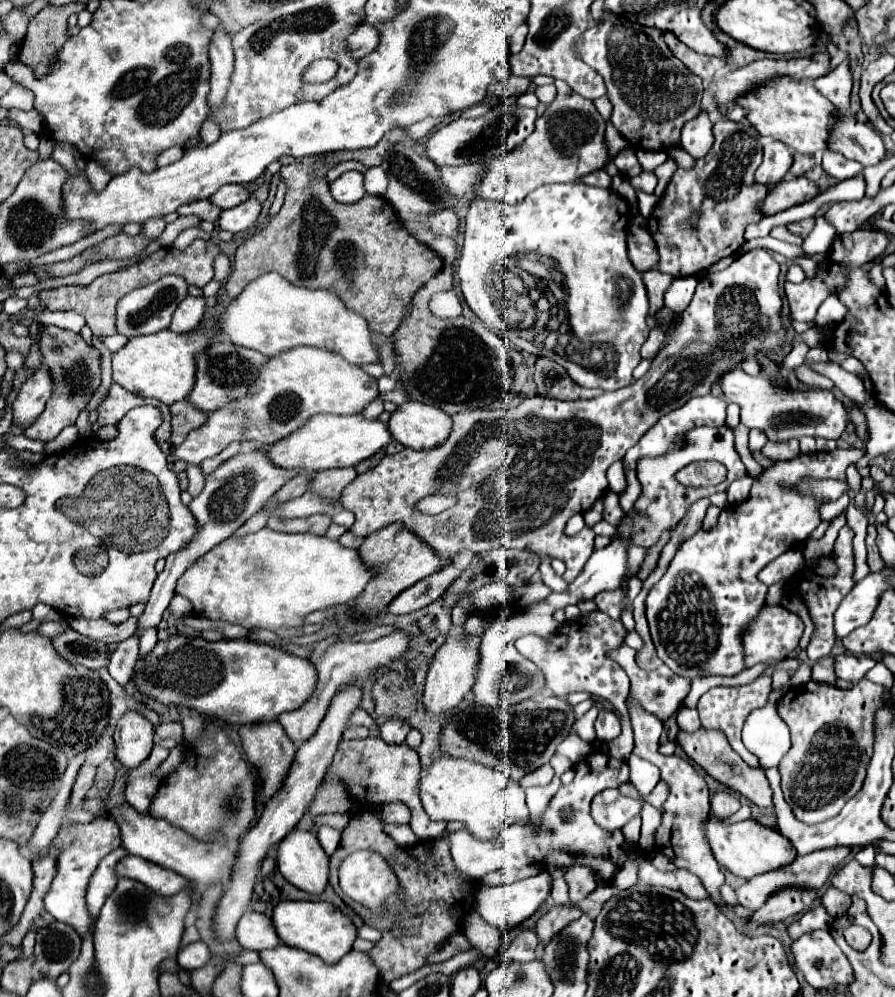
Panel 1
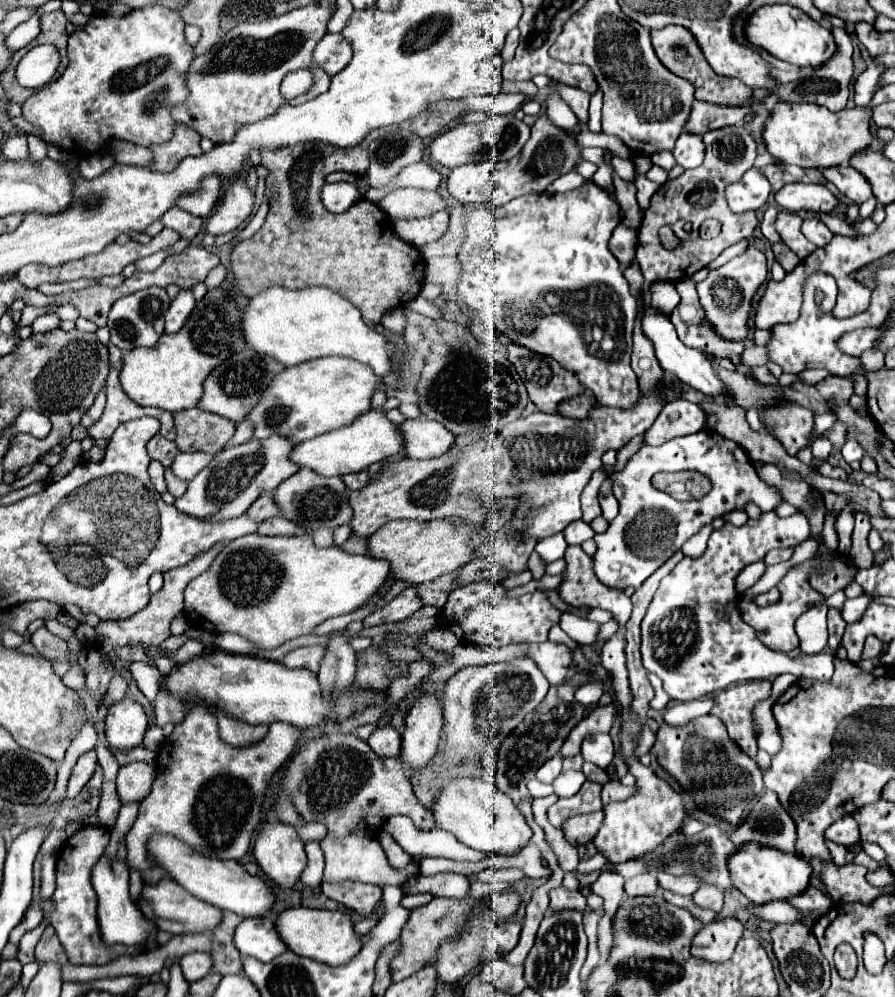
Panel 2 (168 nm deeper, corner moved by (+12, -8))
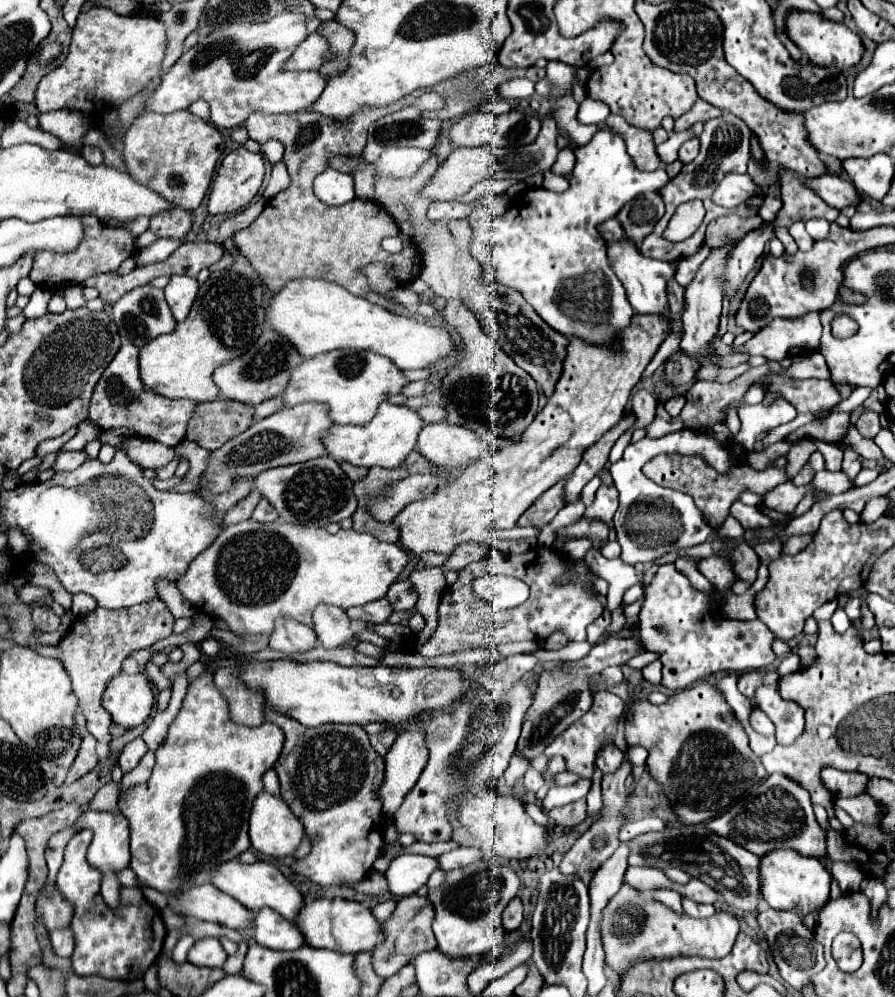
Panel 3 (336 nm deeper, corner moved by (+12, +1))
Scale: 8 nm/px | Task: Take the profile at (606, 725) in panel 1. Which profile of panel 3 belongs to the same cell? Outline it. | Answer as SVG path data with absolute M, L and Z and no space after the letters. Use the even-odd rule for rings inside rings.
M605 744L603 750L607 750L609 754L597 754L595 764L603 770L603 772L615 772L623 760L623 752L615 746L615 744Z

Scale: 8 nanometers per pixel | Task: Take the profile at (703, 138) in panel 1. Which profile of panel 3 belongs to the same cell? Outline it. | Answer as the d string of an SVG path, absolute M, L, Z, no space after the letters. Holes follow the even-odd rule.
M693 136L693 138L687 140L687 142L683 142L683 146L679 148L679 160L681 160L683 164L691 162L697 154L699 154L699 138L697 138L697 136Z

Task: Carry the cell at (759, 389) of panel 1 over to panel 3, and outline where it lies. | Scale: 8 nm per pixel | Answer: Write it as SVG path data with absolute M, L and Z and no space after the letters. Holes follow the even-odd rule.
M623 238L621 242L615 242L615 244L607 244L607 250L609 250L613 270L617 272L619 280L623 282L623 286L627 290L627 298L629 298L631 306L635 308L635 312L649 314L649 316L669 316L667 282L675 276L677 266L661 262L661 260L647 260L645 256L641 256L639 248L633 242L629 242L627 238Z

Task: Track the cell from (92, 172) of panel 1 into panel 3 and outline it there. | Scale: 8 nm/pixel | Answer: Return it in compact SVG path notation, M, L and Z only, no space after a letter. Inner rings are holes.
M83 146L81 156L83 156L89 164L93 164L93 166L99 166L99 164L103 162L103 154L101 154L101 150L95 148L95 146Z

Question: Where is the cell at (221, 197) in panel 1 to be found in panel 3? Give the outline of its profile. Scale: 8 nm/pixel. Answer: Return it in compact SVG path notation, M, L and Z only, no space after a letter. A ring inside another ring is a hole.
M189 110L173 114L145 112L123 136L127 172L173 206L185 210L195 210L203 202L223 148L225 142L221 132Z

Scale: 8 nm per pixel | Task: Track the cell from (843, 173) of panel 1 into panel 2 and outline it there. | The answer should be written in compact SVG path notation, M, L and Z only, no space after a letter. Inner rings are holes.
M837 165L837 167L831 167L831 169L823 169L823 175L825 175L827 181L831 181L839 189L841 195L849 197L857 205L873 197L873 191L871 191L867 177L863 177L853 167Z

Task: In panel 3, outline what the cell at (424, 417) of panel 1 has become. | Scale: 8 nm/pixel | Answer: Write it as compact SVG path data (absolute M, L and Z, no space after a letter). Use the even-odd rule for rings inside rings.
M447 422L425 424L417 438L417 450L437 466L465 468L479 456L487 454L487 444L475 432Z

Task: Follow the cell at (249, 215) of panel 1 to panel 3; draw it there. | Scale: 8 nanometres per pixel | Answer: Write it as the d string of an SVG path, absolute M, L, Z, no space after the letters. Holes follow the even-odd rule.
M237 148L231 154L227 154L215 174L215 180L213 180L213 188L209 194L209 214L215 216L215 214L241 212L257 194L257 190L263 182L263 174L265 174L265 166L263 166L261 154L247 152L245 148Z

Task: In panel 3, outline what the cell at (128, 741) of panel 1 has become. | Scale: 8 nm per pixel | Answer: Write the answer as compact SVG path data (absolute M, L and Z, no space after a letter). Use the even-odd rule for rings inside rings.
M117 674L103 692L103 708L125 730L141 726L149 718L153 702L155 696L145 674Z

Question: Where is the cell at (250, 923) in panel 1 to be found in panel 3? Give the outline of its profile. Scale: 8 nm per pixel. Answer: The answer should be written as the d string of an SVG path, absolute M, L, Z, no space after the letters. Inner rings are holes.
M261 908L259 912L255 912L255 918L251 922L251 940L271 950L295 950L305 944L295 924L291 924L271 908Z

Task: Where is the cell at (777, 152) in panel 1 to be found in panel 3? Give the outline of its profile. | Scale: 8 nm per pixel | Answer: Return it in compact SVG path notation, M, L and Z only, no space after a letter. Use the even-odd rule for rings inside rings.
M727 174L717 186L713 202L723 208L737 208L753 196L763 196L763 188L759 188L749 174Z

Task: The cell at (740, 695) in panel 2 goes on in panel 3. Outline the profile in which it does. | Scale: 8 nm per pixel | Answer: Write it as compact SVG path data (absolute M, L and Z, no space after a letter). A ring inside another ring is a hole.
M751 670L751 672L743 672L739 676L737 688L739 692L751 700L753 710L757 710L757 700L755 700L755 690L759 686L775 686L779 682L779 674L775 670L767 670L767 672L759 672L759 670Z

